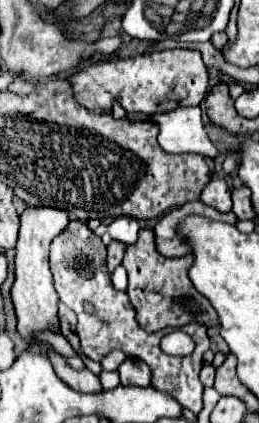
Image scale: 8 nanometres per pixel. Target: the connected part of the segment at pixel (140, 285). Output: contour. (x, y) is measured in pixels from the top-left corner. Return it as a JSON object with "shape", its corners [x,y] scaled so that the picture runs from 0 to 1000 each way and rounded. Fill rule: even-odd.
{"shape":[[[544,541],[521,579],[498,579],[483,593],[475,631],[498,650],[490,697],[529,735],[529,759],[568,783],[614,783],[637,773],[707,773],[722,764],[761,764],[792,773],[846,773],[846,745],[815,730],[815,712],[761,693],[722,655],[722,636],[737,636],[745,608],[614,608],[598,589],[598,551],[591,541]],[[575,693],[614,693],[622,712],[591,716]]]}

